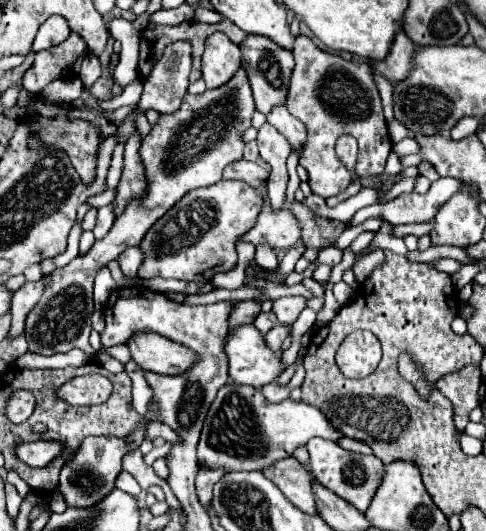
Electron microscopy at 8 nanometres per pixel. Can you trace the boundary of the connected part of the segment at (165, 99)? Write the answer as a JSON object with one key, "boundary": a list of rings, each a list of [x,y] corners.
{"boundary":[[[180,40],[180,42],[170,44],[170,46],[164,50],[162,58],[152,66],[150,74],[144,78],[144,94],[142,94],[142,98],[140,98],[140,102],[138,102],[138,110],[132,112],[130,116],[126,116],[124,124],[118,126],[118,138],[120,138],[120,142],[124,142],[124,140],[128,138],[128,134],[136,128],[134,122],[132,122],[132,116],[134,116],[134,114],[146,112],[148,108],[154,108],[154,110],[160,112],[160,114],[164,114],[164,112],[176,112],[176,108],[178,108],[180,102],[182,102],[182,96],[184,96],[186,90],[188,90],[190,68],[192,68],[192,46],[190,46],[190,42]]]}

